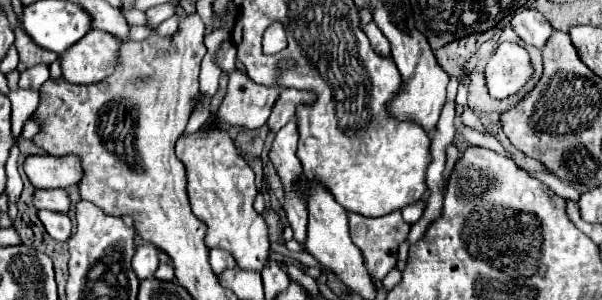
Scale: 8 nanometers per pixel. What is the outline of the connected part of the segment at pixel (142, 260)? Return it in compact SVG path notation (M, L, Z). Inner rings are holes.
M147 243L147 245L141 245L137 247L137 253L133 255L133 271L139 279L147 279L147 277L153 277L157 265L159 265L159 259L157 259L157 247Z

